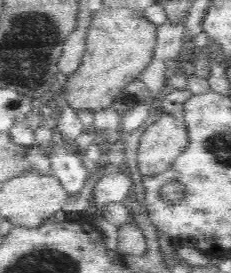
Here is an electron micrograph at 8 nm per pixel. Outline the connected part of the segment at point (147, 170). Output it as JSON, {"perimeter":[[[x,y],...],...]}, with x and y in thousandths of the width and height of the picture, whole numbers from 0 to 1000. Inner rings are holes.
{"perimeter":[[[706,414],[680,447],[615,476],[593,571],[619,652],[727,623],[818,527],[792,429]]]}

